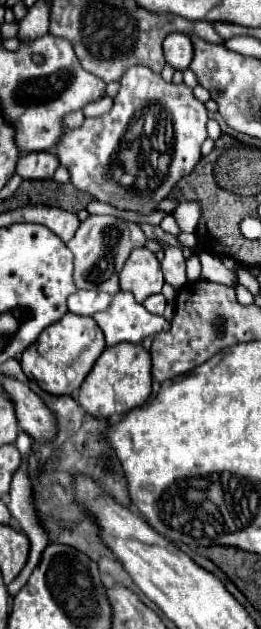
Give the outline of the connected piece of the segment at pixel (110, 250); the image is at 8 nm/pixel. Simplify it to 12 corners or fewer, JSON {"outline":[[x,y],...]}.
{"outline":[[89,215],[67,243],[77,289],[119,291],[147,237],[133,221]]}

